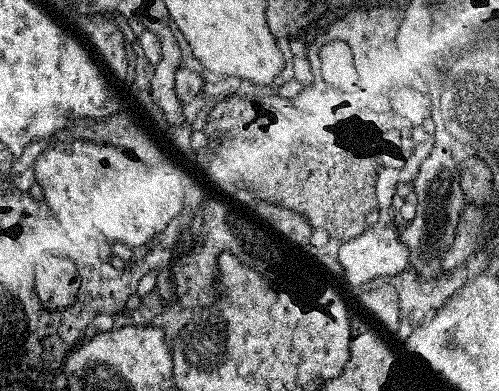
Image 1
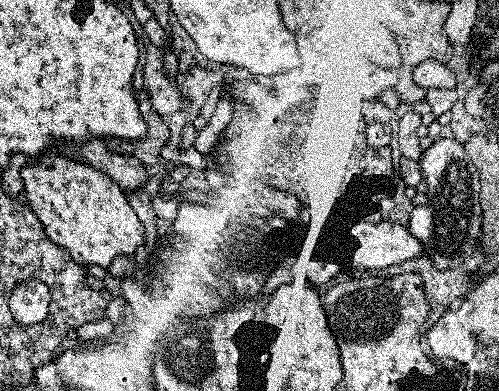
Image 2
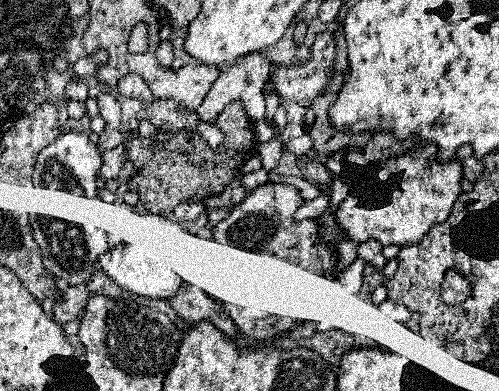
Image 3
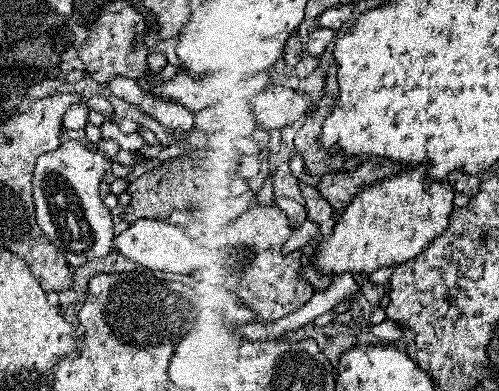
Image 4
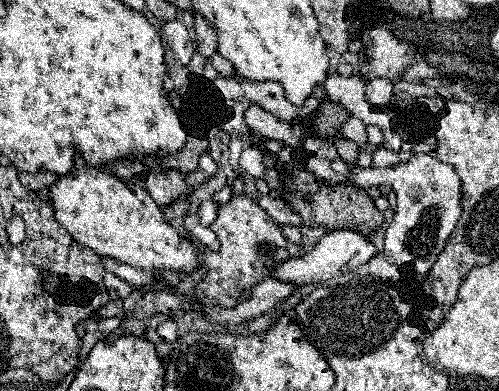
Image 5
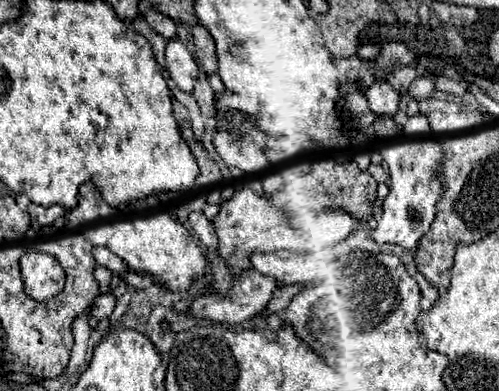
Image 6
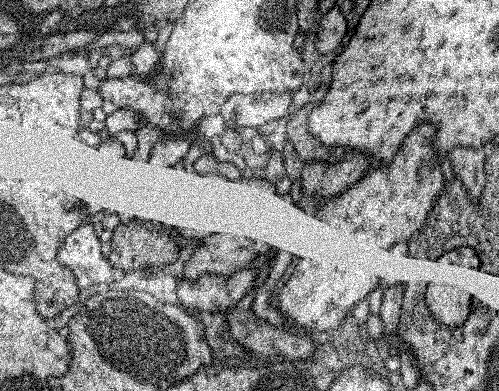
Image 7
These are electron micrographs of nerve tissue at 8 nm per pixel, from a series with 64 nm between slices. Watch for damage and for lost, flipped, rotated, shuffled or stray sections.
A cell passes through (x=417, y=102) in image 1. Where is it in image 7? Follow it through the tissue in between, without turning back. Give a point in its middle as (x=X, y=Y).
(x=7, y=206)

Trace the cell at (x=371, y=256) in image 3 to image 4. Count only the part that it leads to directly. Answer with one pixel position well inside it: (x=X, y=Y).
(x=372, y=293)

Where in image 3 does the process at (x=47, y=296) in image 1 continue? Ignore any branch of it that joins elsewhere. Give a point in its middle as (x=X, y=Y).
(x=454, y=291)

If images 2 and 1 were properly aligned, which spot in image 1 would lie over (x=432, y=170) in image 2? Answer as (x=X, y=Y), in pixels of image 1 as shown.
(x=417, y=183)

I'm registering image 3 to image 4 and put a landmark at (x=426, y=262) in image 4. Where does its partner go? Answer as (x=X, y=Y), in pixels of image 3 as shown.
(x=430, y=243)

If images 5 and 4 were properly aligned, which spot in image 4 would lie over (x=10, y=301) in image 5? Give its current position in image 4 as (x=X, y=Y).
(x=488, y=309)

